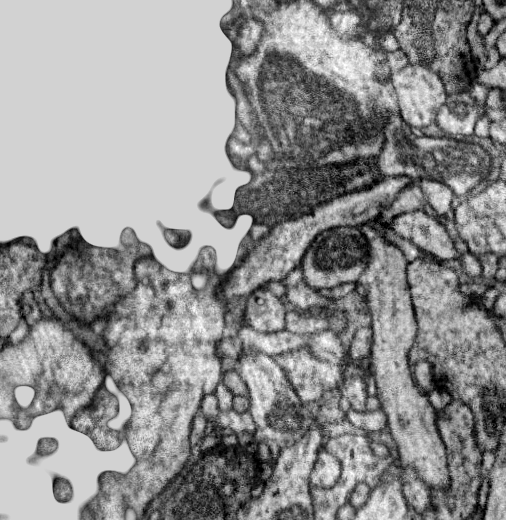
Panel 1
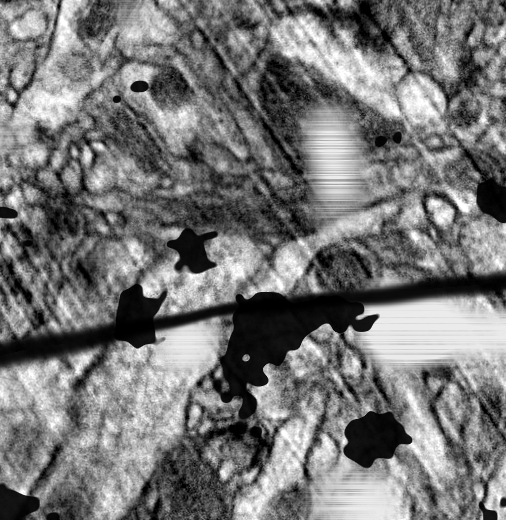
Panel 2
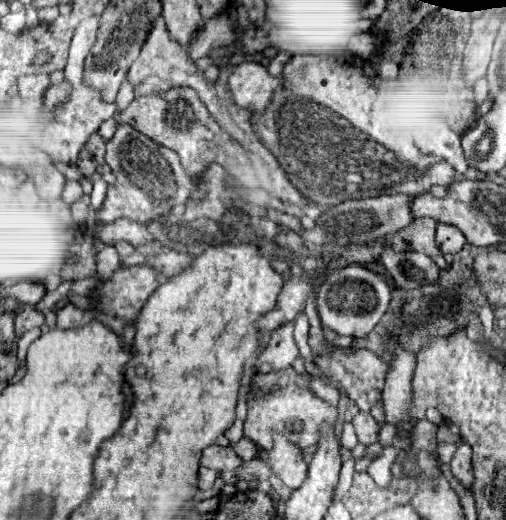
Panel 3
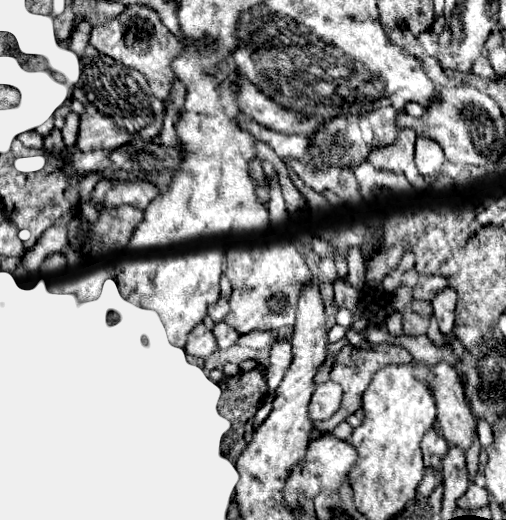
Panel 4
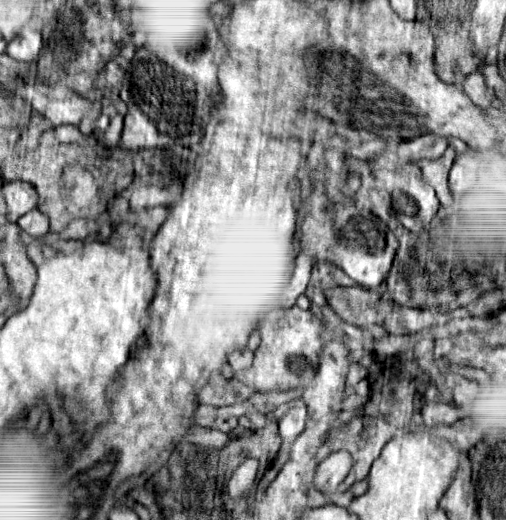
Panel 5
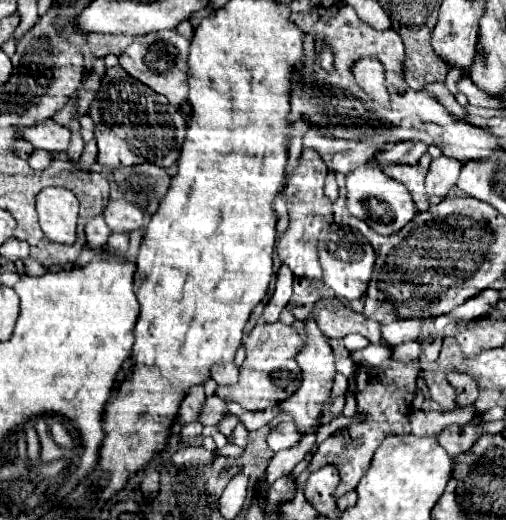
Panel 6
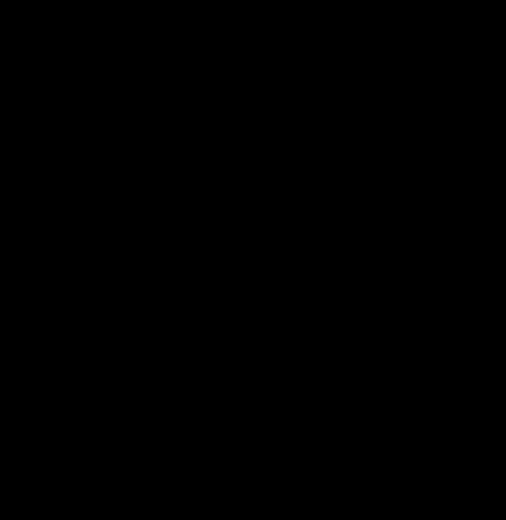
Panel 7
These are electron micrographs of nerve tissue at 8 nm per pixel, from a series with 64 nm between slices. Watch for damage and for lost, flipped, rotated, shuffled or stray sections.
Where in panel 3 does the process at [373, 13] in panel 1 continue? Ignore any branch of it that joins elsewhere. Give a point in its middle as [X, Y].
[406, 7]

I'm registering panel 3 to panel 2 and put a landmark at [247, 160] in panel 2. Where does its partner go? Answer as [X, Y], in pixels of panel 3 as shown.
[257, 189]

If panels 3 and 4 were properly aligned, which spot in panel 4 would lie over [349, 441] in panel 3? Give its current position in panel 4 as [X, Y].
[333, 313]

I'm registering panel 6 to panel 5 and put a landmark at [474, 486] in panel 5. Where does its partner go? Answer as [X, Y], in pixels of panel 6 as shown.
[465, 492]

